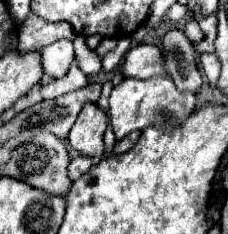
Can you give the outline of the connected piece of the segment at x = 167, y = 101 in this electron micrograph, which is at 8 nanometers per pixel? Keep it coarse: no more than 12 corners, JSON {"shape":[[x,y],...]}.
{"shape":[[169,77],[123,79],[109,97],[117,139],[177,121],[197,105],[195,93]]}

